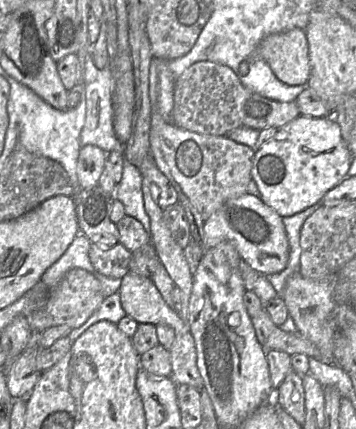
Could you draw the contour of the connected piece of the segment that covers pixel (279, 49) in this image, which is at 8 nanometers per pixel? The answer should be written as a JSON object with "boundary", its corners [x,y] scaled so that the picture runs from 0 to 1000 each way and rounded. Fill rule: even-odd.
{"boundary":[[[829,65],[742,86],[713,126],[674,149],[680,175],[699,168],[713,138],[742,140],[795,193],[860,198],[871,182],[871,140],[857,68]]]}

